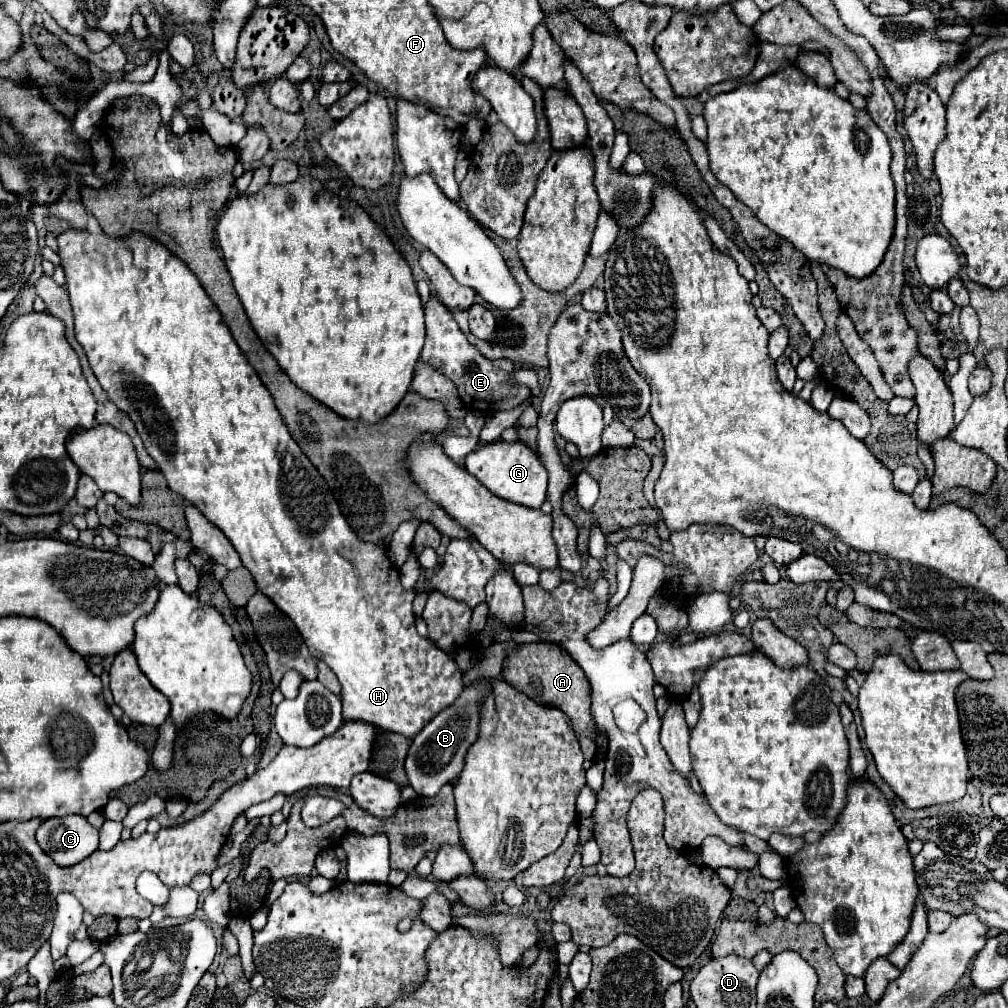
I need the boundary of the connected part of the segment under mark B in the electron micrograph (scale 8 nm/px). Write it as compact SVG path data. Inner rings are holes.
M485 679L475 681L471 687L467 687L461 697L453 703L453 707L443 709L411 743L407 759L405 759L405 773L409 779L409 785L421 795L421 797L435 797L441 785L451 783L463 765L465 749L475 741L477 737L477 725L479 725L479 713L477 703L481 697L481 689L487 687Z

